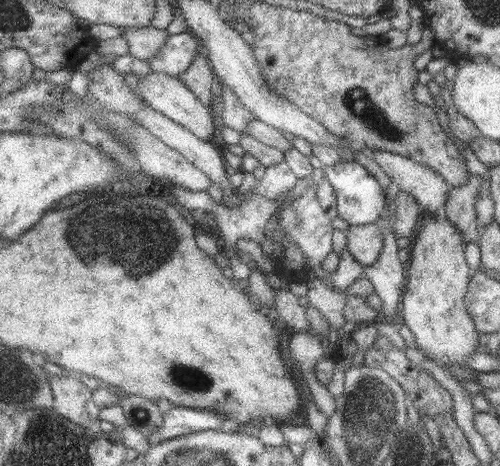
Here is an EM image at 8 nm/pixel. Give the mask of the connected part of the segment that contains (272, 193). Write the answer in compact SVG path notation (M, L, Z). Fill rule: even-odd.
M281 161L266 167L264 177L257 183L255 192L274 201L279 198L279 195L289 193L298 178L289 168L288 162Z

